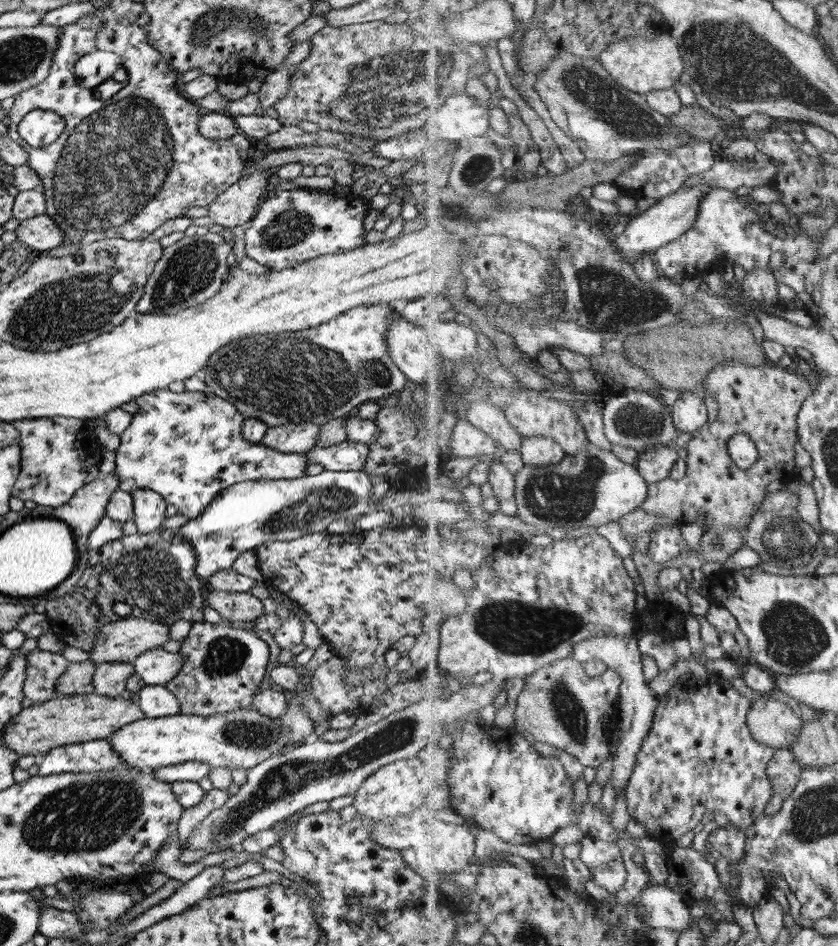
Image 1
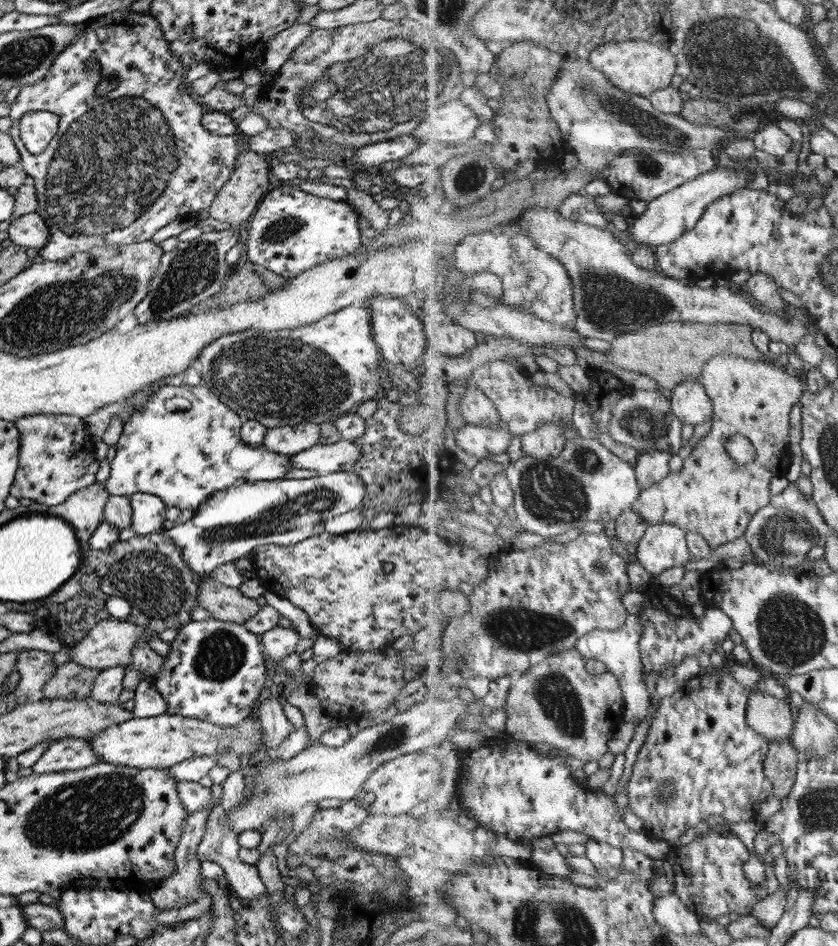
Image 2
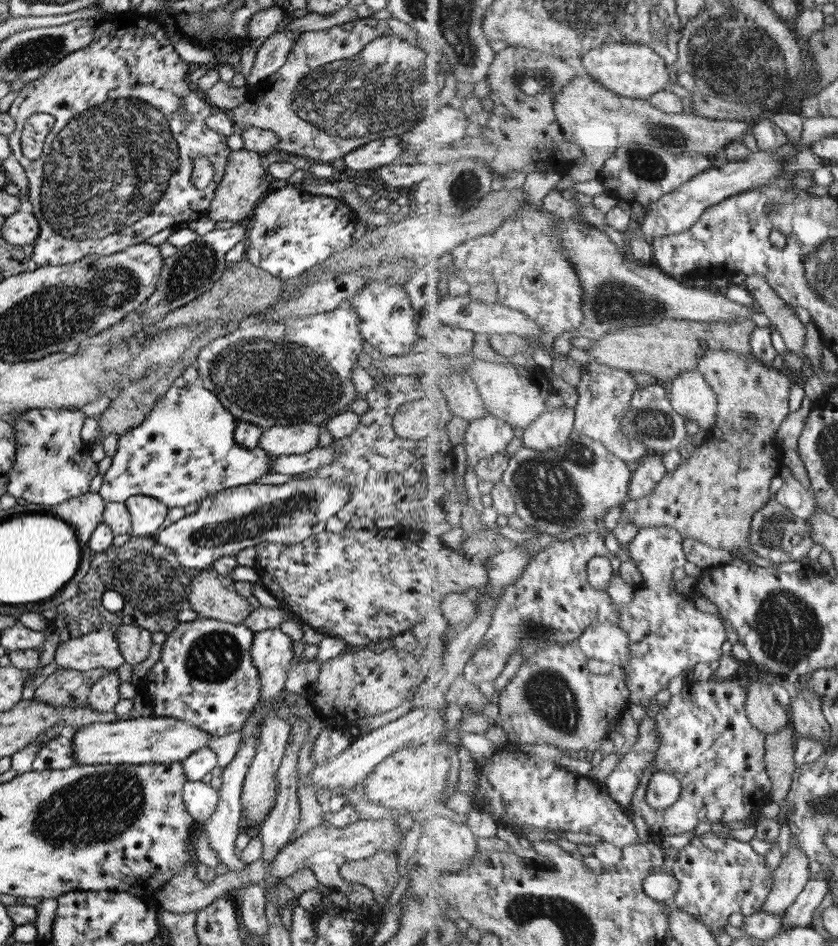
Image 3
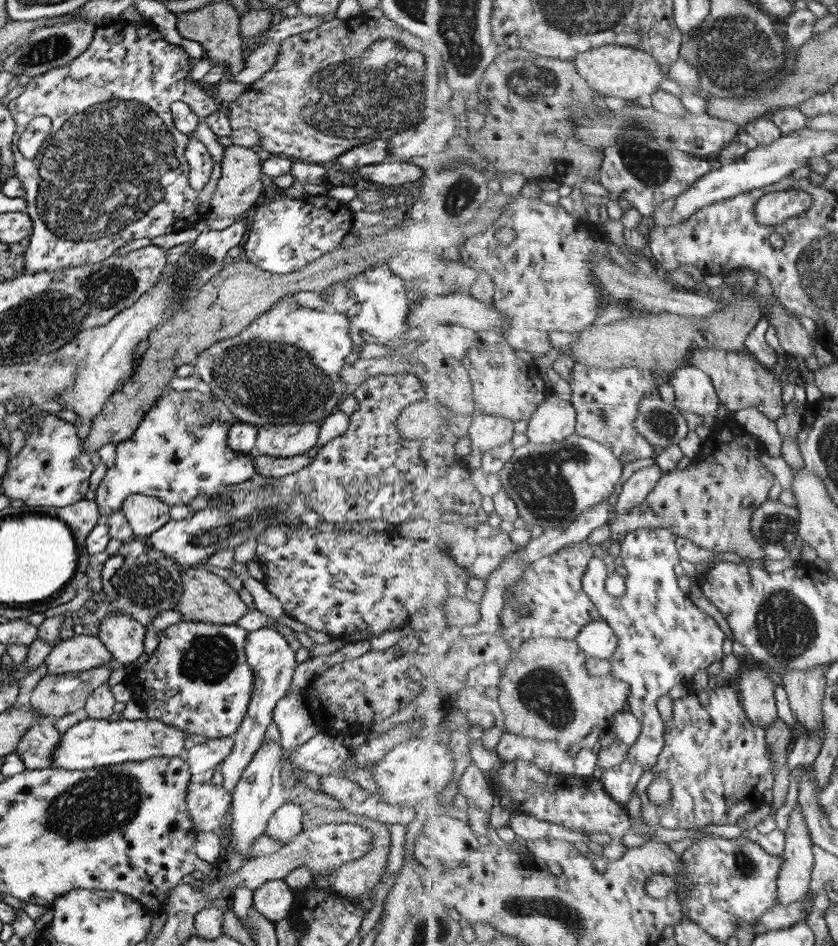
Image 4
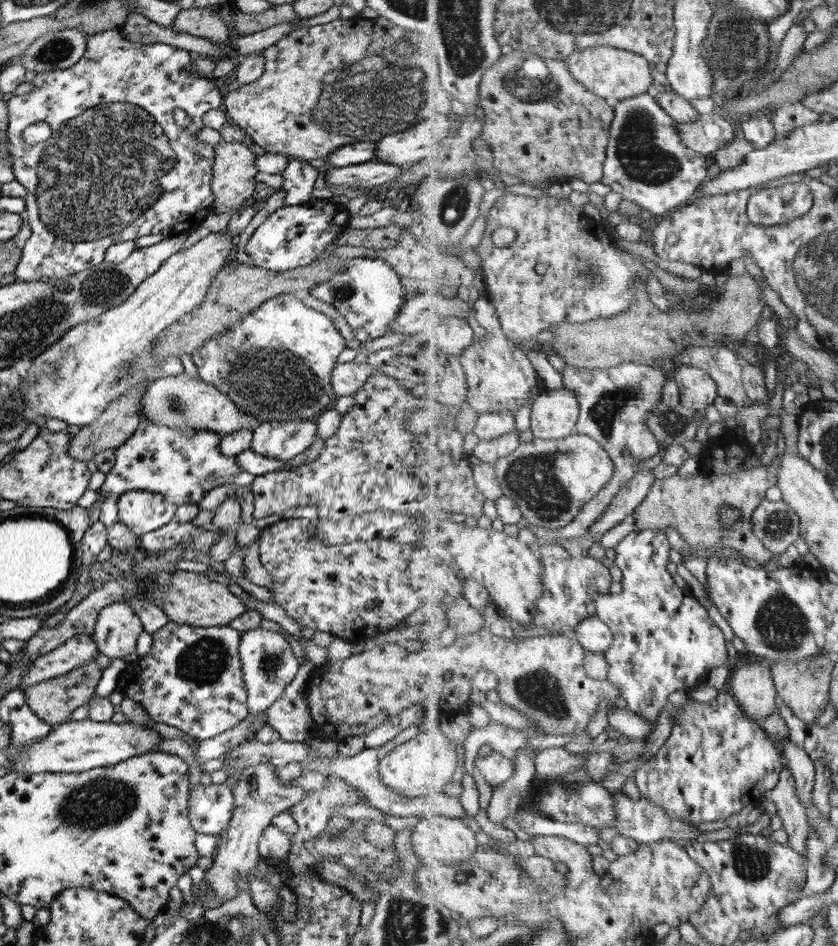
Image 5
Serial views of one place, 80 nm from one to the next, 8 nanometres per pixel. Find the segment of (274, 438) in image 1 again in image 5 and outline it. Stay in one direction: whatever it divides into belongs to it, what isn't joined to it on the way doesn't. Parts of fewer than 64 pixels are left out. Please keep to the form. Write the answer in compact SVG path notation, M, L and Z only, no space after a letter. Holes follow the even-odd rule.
M262 421L252 430L249 449L267 458L289 460L309 448L315 439L314 421Z

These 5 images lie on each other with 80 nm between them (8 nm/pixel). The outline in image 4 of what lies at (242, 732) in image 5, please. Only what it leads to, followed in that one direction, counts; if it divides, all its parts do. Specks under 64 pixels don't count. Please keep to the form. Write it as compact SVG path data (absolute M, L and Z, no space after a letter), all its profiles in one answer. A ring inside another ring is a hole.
M229 735L210 739L189 748L183 755L183 759L191 778L198 779L206 770L213 769L215 765L221 763L231 752L233 741L233 737Z

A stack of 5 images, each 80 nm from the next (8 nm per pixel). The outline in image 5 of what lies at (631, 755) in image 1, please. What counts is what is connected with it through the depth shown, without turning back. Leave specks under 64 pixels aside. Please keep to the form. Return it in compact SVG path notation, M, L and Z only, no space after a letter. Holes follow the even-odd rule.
M597 615L582 620L575 630L577 640L582 647L592 653L605 654L614 643L613 631Z

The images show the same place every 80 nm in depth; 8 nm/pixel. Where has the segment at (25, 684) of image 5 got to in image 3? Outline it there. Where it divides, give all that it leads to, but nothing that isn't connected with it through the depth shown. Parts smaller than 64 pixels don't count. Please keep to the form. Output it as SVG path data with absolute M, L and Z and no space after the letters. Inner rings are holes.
M102 622L99 629L83 636L59 642L53 654L58 668L89 671L94 668L116 669L124 663L114 638L113 623Z

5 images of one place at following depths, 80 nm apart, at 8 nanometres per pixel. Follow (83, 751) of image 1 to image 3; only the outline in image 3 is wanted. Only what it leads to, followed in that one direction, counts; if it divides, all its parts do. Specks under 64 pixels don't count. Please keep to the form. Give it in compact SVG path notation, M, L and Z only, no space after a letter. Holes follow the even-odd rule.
M55 736L48 740L35 752L30 771L65 770L77 766L71 753L71 741L63 736Z

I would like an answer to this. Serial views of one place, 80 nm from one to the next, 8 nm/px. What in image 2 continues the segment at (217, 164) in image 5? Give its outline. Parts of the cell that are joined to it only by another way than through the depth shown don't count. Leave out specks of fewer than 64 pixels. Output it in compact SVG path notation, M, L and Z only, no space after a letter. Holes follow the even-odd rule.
M241 151L234 158L234 169L231 171L227 182L215 193L211 205L208 207L209 217L213 222L225 222L231 226L238 226L241 222L250 219L255 213L262 197L271 189L267 180L267 164L265 155L258 155L253 151Z

